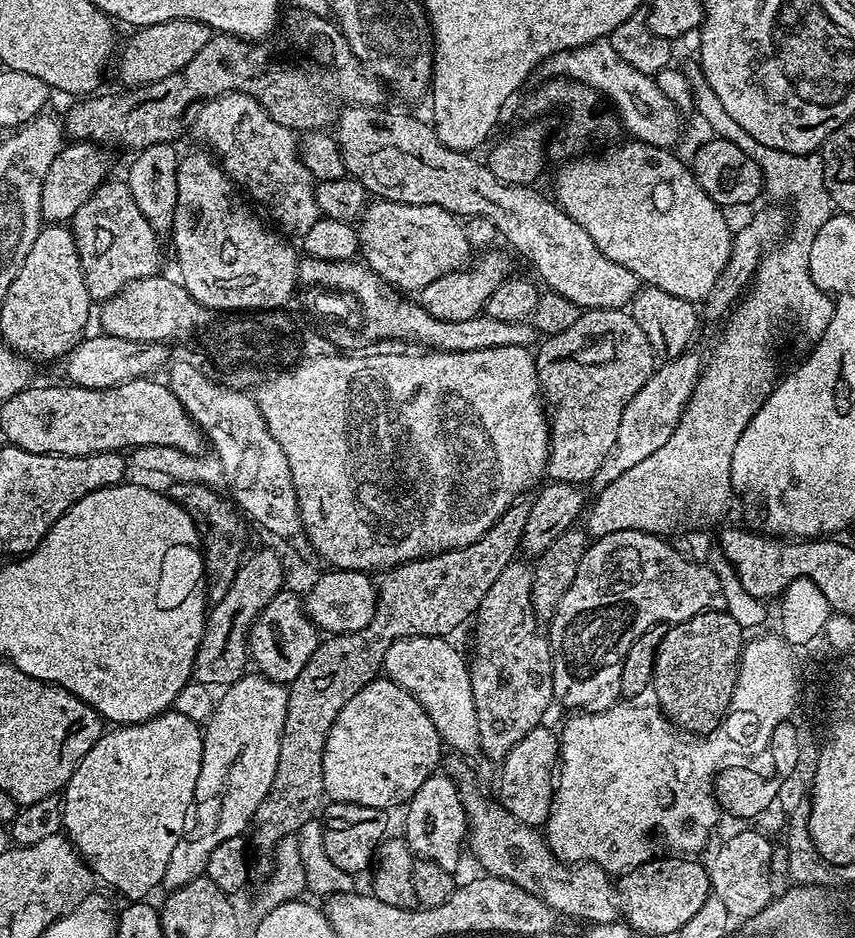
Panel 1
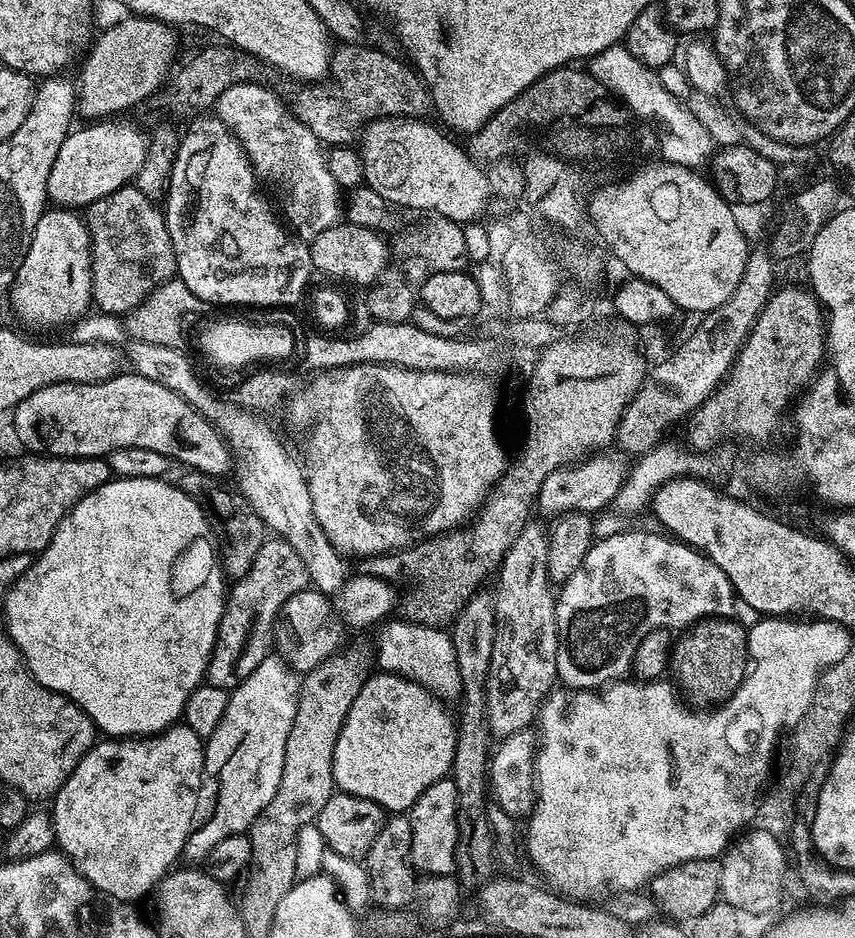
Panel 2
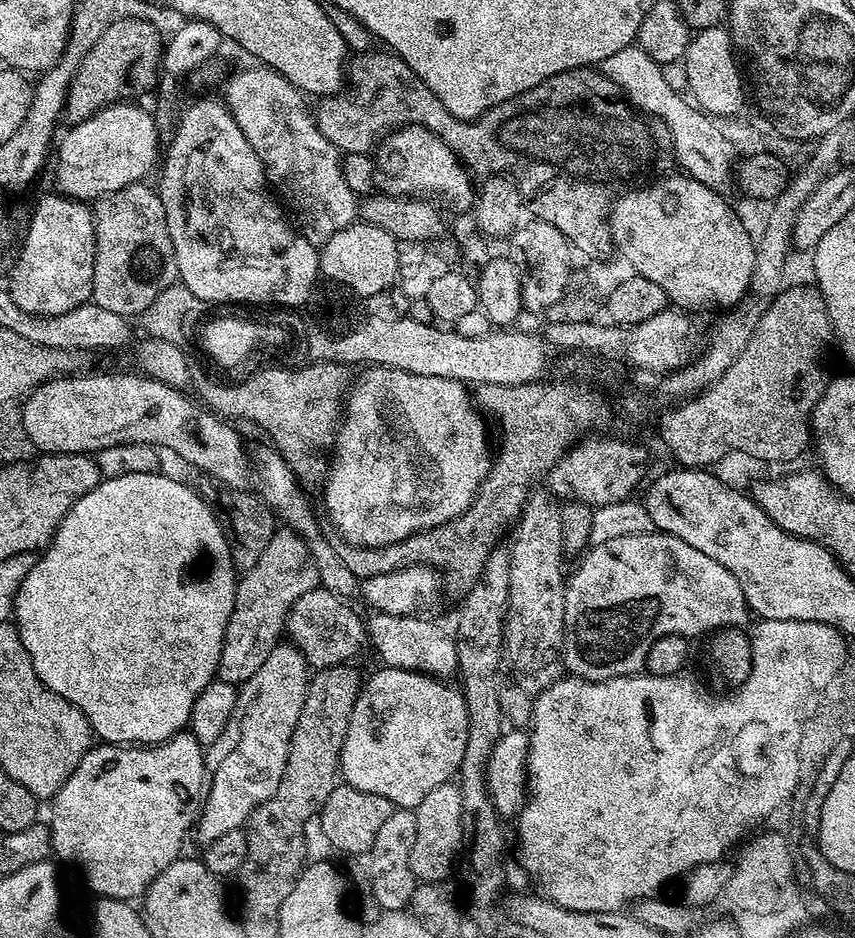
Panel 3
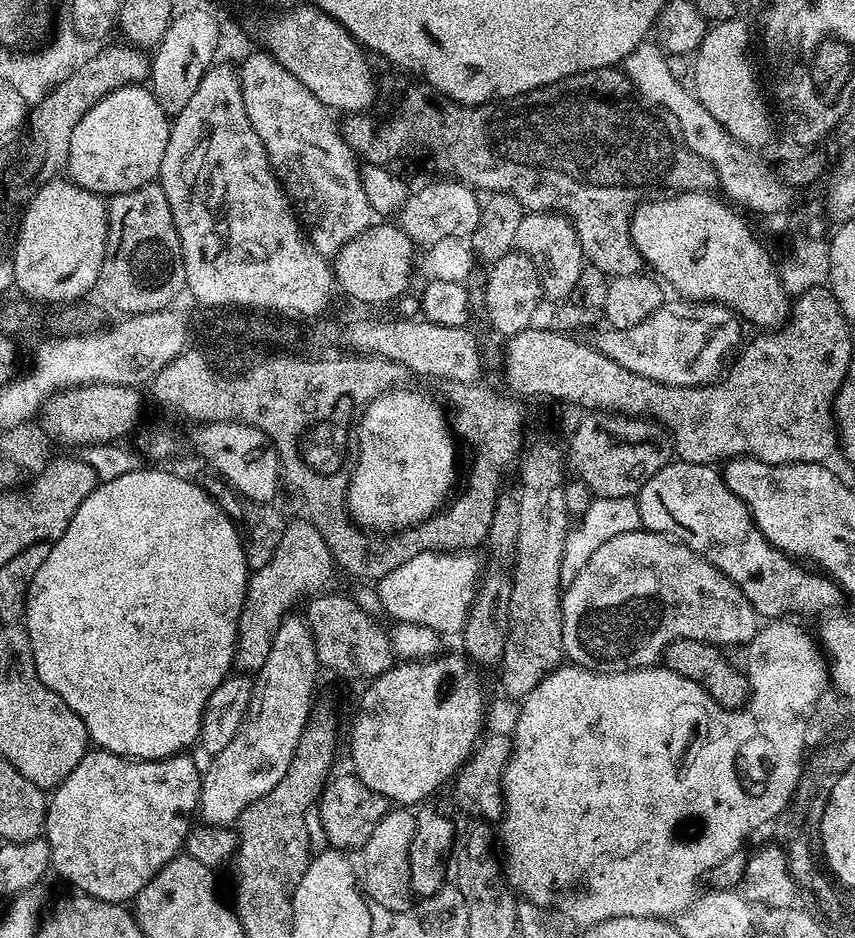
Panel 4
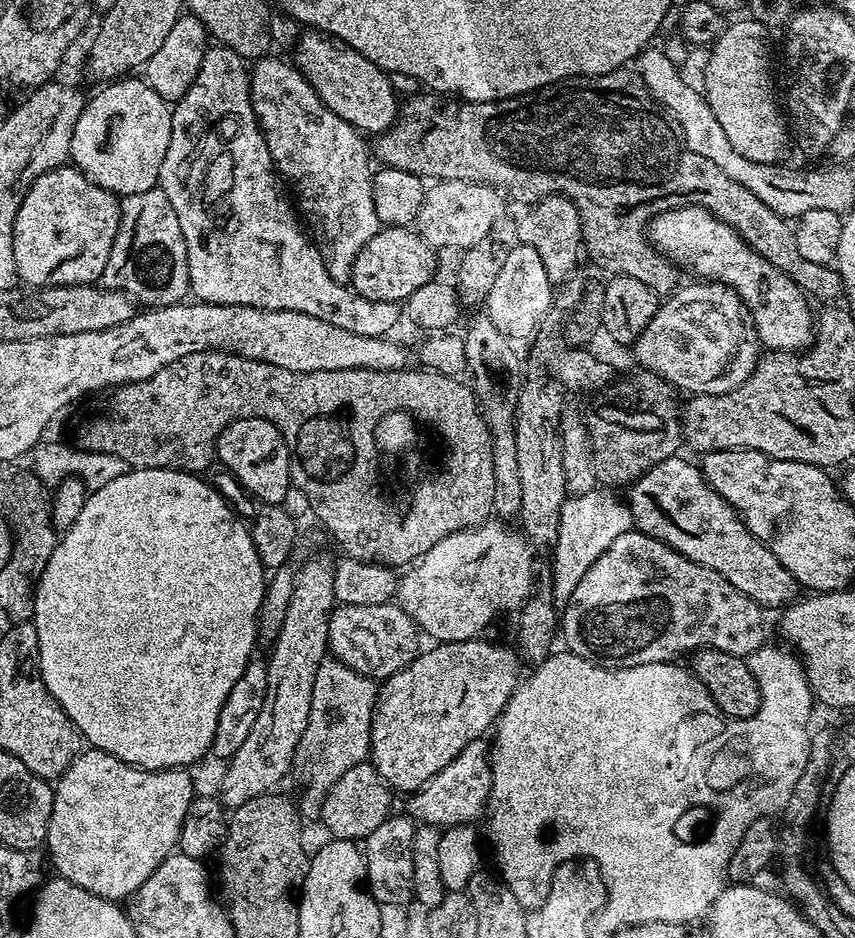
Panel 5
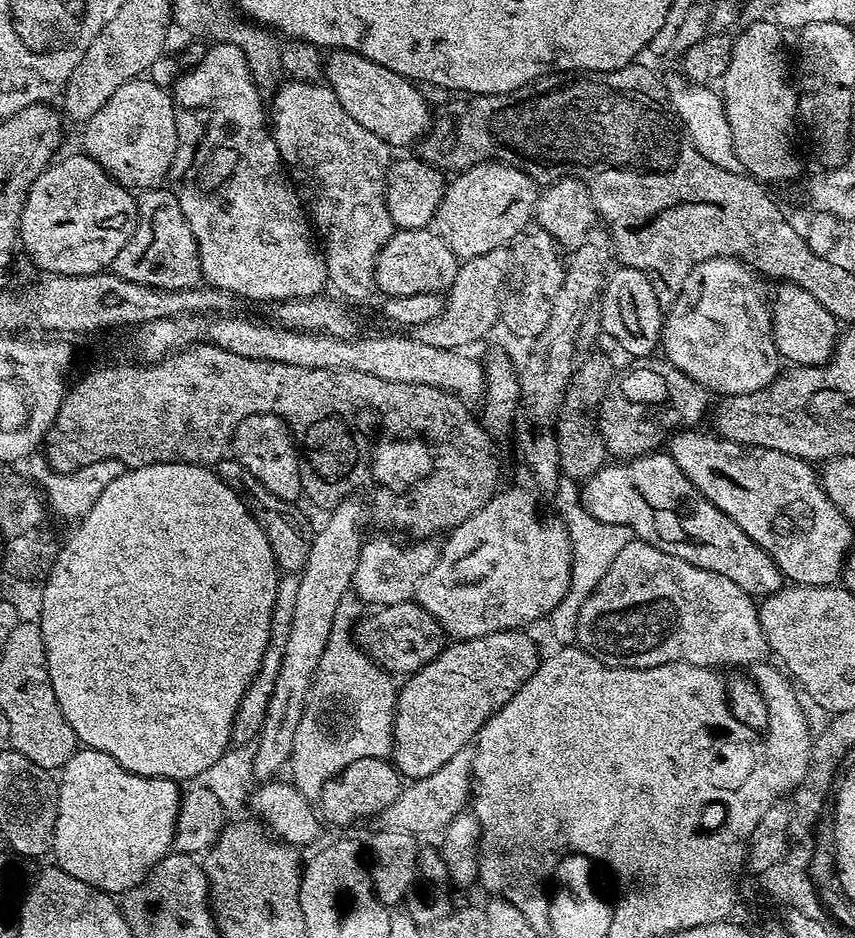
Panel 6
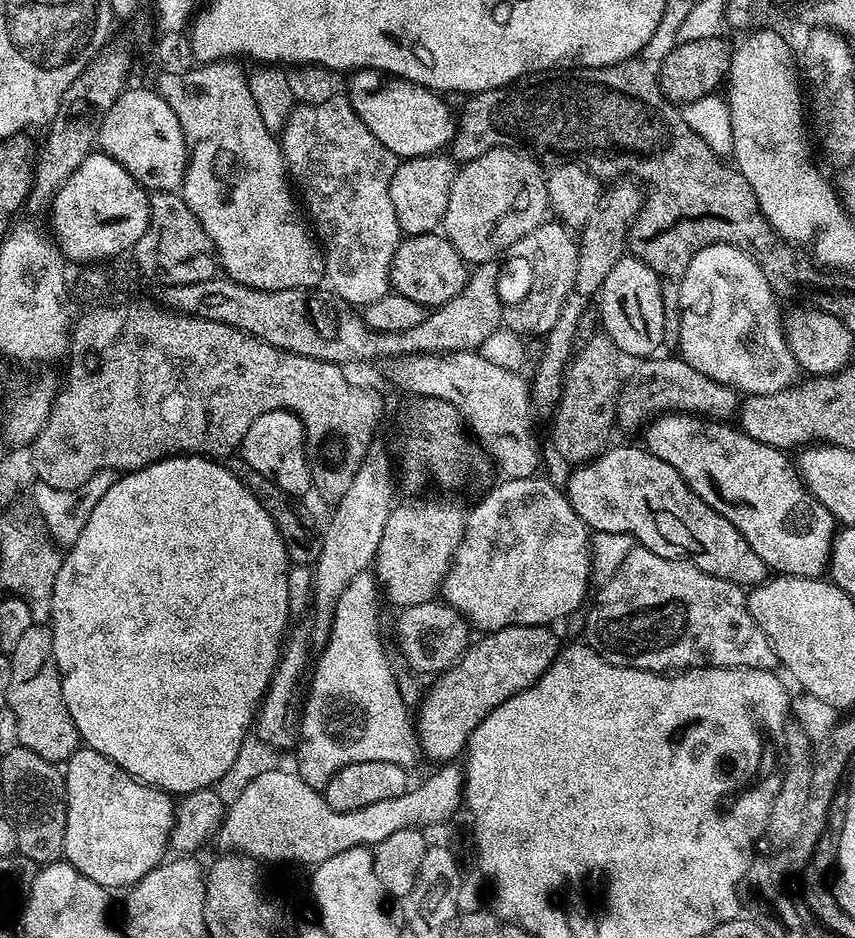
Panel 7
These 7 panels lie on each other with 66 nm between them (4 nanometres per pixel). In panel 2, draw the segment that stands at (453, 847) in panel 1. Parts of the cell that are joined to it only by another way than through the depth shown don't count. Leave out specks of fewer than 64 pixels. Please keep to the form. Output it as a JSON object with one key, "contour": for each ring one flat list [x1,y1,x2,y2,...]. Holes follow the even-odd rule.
{"contour":[[445,778,434,782,416,799,407,813,410,822,410,858,417,873,425,876,451,876,456,872,458,846,458,790,455,782]]}

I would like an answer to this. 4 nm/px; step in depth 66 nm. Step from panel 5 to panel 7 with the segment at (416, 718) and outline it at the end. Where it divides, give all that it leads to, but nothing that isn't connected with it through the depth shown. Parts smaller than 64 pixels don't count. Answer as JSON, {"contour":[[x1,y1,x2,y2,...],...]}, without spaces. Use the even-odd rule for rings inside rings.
{"contour":[[535,624,534,626,510,626,497,632,489,632,481,635,480,641,473,643,468,651,452,665,444,669,435,677,432,689,424,696,420,704,420,713,414,716,414,731,419,743,419,751,424,756,428,755,435,762,452,762,457,759,456,755,463,753,468,746,468,739,472,736,481,722,502,702,506,702,514,694,521,692,523,688,529,688,536,684,538,678,556,660,558,643,553,629,548,626]]}

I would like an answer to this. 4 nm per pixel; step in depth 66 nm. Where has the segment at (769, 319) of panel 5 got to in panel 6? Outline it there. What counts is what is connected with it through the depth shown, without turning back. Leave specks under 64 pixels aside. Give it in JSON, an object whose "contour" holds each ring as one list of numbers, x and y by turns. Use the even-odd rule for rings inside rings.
{"contour":[[780,282,770,296,772,337,781,357,792,366,824,364,832,357,838,339,838,321,814,294,802,290,802,286],[837,327,837,328,836,328],[789,360,789,361,788,361]]}

